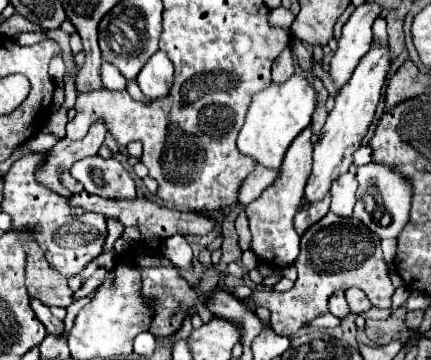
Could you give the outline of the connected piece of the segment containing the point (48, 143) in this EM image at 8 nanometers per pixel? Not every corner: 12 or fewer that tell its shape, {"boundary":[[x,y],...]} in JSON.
{"boundary":[[34,134],[20,148],[30,152],[48,152],[56,142],[56,136]]}

